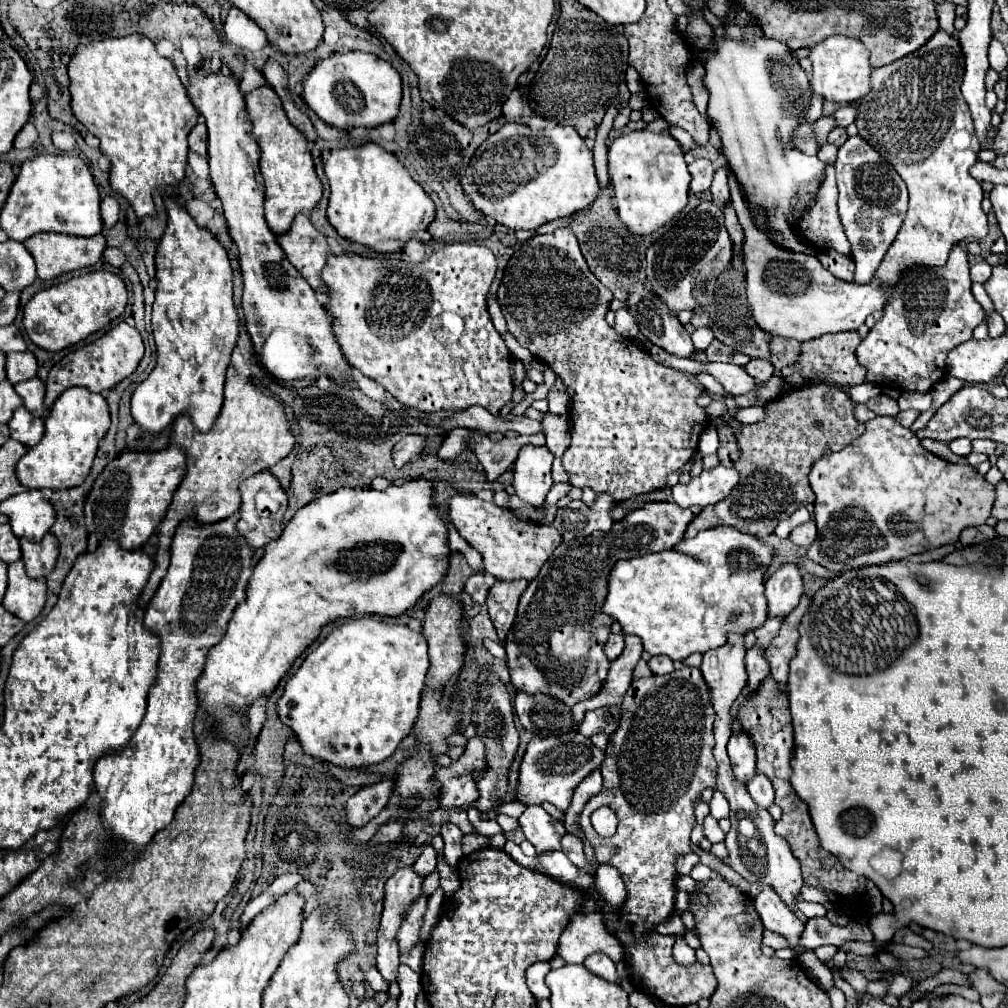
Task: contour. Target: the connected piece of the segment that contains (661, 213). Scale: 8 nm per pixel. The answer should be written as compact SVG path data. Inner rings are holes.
M632 131L608 147L608 173L620 221L636 235L650 235L674 219L688 203L690 173L684 153L670 133Z

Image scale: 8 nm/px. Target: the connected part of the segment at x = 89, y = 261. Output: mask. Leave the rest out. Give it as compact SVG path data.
M40 233L32 235L24 241L26 249L32 253L36 267L38 267L38 277L40 279L54 279L62 273L92 267L98 263L102 257L102 251L106 247L104 235L94 235L94 237L74 237L74 235L64 235L64 233Z

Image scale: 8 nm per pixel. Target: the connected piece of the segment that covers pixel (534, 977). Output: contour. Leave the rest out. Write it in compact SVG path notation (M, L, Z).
M534 963L534 965L530 965L528 971L526 971L528 987L530 987L532 995L534 995L538 1001L550 997L550 989L548 989L546 983L544 983L544 977L546 977L548 971L550 971L550 963Z

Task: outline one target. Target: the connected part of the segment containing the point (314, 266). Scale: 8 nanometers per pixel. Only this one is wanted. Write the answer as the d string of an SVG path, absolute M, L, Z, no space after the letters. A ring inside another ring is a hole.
M306 213L296 215L292 227L278 237L278 245L284 249L288 261L300 271L300 275L312 285L316 293L330 295L330 289L322 283L322 269L332 255L326 235L320 233Z

